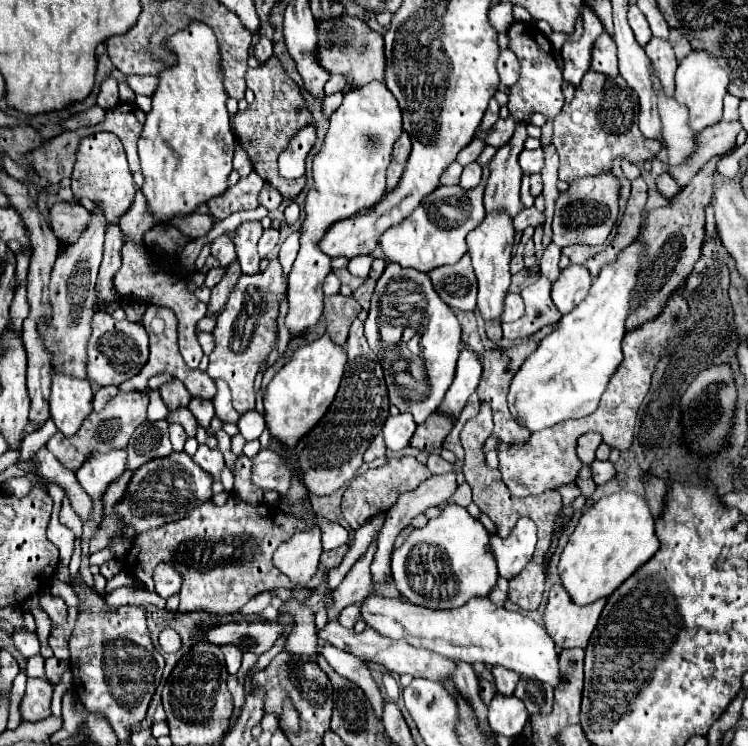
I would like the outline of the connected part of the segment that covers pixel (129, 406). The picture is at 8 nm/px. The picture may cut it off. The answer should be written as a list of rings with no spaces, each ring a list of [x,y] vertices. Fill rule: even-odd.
[[[132,391],[132,393],[118,393],[114,399],[110,399],[102,411],[94,411],[80,427],[80,431],[72,437],[64,437],[60,431],[46,443],[46,447],[50,449],[50,453],[54,453],[70,471],[76,471],[86,457],[92,451],[100,451],[106,453],[114,447],[126,447],[134,429],[142,423],[146,423],[146,409],[148,409],[148,395],[140,393],[140,391]]]

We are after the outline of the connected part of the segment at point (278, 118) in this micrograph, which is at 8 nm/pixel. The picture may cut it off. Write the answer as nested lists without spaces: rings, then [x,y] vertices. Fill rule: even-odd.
[[[272,57],[262,67],[250,68],[246,73],[246,85],[248,85],[248,89],[254,91],[254,103],[252,103],[252,109],[248,105],[246,111],[240,111],[240,113],[236,113],[232,117],[232,129],[236,131],[238,143],[246,149],[246,153],[248,153],[252,165],[254,165],[254,171],[266,183],[274,185],[284,199],[292,201],[292,199],[298,197],[298,193],[304,189],[306,183],[300,183],[302,179],[296,179],[296,181],[282,179],[282,175],[278,173],[278,167],[276,167],[278,153],[284,151],[284,147],[288,145],[288,139],[298,129],[306,127],[312,121],[312,115],[310,115],[308,109],[304,109],[304,99],[300,97],[298,87],[286,75],[286,71],[282,69],[282,65],[280,65],[280,61],[276,57]],[[286,85],[290,85],[290,89],[288,89],[288,99],[290,101],[282,101],[282,99],[286,99]],[[282,105],[288,105],[288,107],[282,107]]]

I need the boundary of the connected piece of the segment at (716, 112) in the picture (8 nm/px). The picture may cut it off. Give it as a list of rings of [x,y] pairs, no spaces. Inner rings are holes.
[[[692,51],[676,71],[676,95],[674,99],[688,107],[690,111],[690,127],[694,133],[718,123],[722,119],[722,99],[728,87],[728,73],[722,71],[718,61],[706,51]]]

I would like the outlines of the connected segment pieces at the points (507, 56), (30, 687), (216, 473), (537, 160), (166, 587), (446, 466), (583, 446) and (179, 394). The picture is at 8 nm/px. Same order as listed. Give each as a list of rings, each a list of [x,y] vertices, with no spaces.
[[[500,49],[500,57],[498,57],[500,83],[510,87],[518,81],[518,75],[520,75],[520,63],[518,63],[516,55],[510,49]]]
[[[28,679],[26,695],[20,703],[22,721],[42,721],[50,717],[50,701],[52,701],[52,685],[48,679]]]
[[[200,445],[192,459],[194,459],[194,463],[198,463],[204,471],[208,471],[208,473],[214,477],[214,481],[220,479],[220,471],[222,471],[222,467],[224,467],[224,459],[222,459],[220,449],[210,449],[210,447],[206,447],[206,445]]]
[[[524,149],[522,151],[522,155],[520,155],[520,167],[522,167],[524,173],[530,173],[530,175],[532,173],[540,173],[542,165],[544,165],[544,153],[542,153],[542,149],[536,149],[536,151]]]
[[[162,563],[156,567],[154,571],[154,585],[156,585],[156,593],[164,599],[176,595],[180,591],[180,583],[182,577],[178,575],[178,571],[174,571],[174,567],[168,567],[168,563]]]
[[[430,455],[426,467],[428,467],[430,473],[434,473],[434,475],[442,475],[442,473],[450,473],[450,471],[454,471],[452,463],[446,463],[440,455]]]
[[[586,433],[586,435],[580,435],[578,439],[578,445],[576,445],[576,453],[578,453],[578,459],[582,463],[592,463],[594,461],[594,451],[596,447],[602,443],[602,437],[598,433]]]
[[[174,379],[168,385],[162,385],[160,393],[162,393],[162,399],[164,399],[164,403],[168,405],[170,411],[178,409],[178,407],[188,407],[188,403],[190,403],[190,393],[184,387],[184,383],[178,381],[178,379]]]

